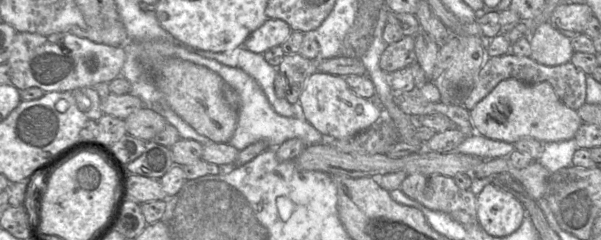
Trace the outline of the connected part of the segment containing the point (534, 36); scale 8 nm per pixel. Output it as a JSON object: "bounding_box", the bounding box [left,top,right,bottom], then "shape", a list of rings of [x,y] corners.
{"bounding_box":[529,21,571,66],"shape":[[[549,21],[538,23],[529,34],[531,58],[545,66],[571,62],[571,39],[557,31]]]}

